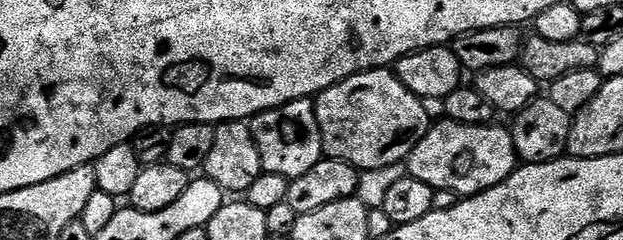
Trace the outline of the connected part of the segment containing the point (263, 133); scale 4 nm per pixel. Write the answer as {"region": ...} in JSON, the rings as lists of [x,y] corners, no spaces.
{"region":[[[310,98],[293,100],[261,112],[250,119],[249,125],[257,152],[261,156],[264,174],[285,176],[288,180],[305,176],[305,172],[309,172],[309,168],[313,168],[313,164],[325,156],[315,104]]]}

